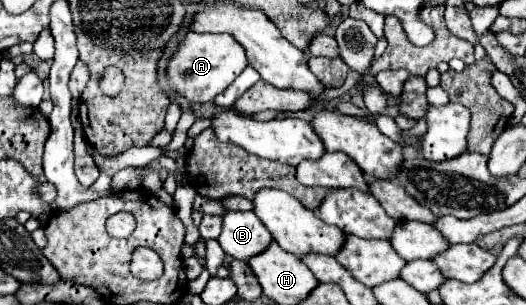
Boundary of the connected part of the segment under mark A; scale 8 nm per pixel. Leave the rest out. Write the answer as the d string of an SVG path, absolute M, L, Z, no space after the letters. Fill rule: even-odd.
M188 32L174 54L168 60L166 80L172 92L186 98L188 102L210 102L216 94L220 94L234 78L248 66L244 48L234 42L228 34L196 34Z

